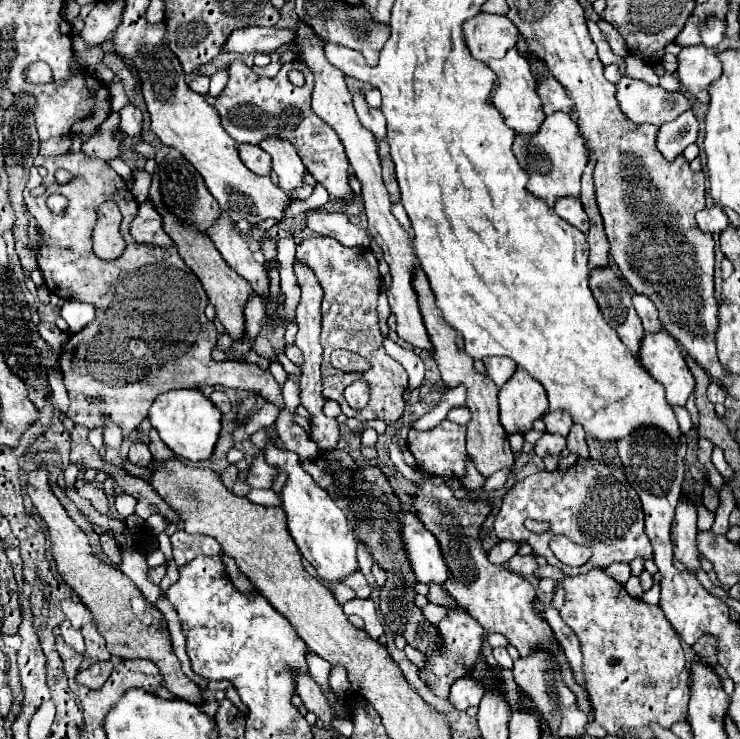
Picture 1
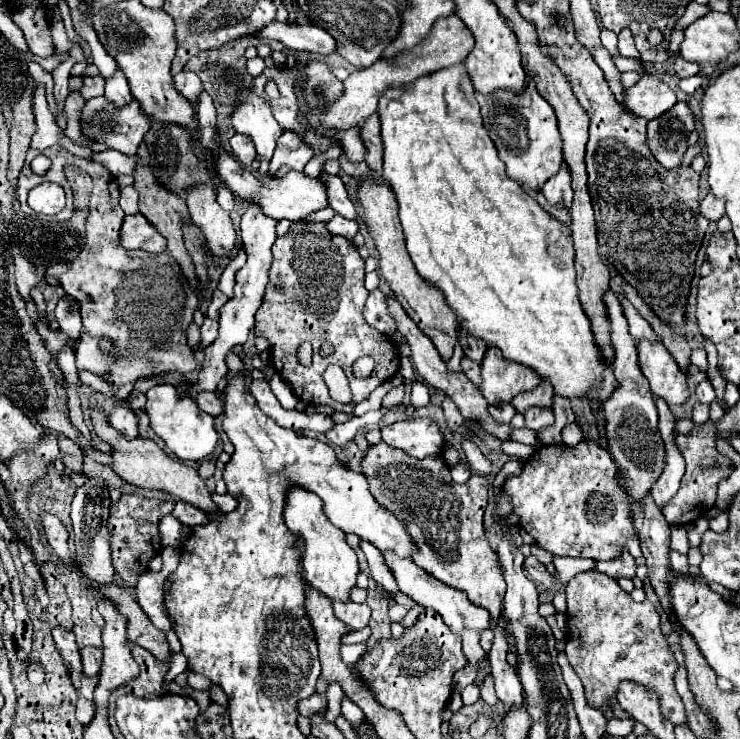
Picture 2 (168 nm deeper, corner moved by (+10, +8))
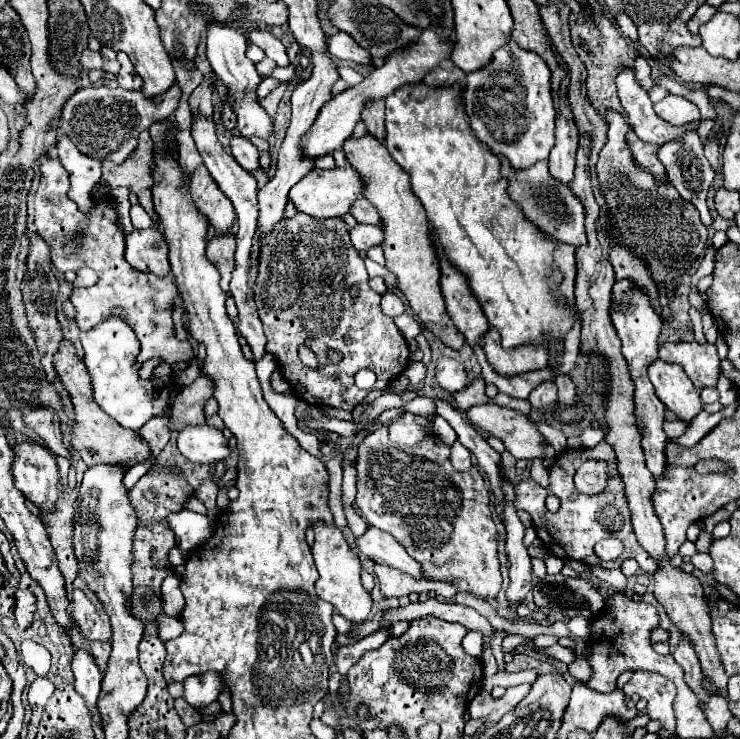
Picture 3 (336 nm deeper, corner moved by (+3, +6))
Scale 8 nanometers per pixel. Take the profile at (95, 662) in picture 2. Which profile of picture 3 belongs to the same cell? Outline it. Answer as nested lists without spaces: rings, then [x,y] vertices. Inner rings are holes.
[[[97,642],[97,644],[91,644],[91,650],[89,650],[99,666],[101,672],[107,670],[107,658],[111,654],[111,644],[109,642]]]

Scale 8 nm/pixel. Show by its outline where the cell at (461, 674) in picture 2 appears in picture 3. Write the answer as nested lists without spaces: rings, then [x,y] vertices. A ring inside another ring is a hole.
[[[511,634],[504,638],[502,643],[502,652],[504,654],[511,652],[517,645],[525,645],[529,642],[531,638],[518,635],[518,634]]]

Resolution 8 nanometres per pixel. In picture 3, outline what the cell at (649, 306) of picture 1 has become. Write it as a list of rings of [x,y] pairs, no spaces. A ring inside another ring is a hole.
[[[665,342],[659,346],[659,358],[665,362],[673,362],[685,368],[687,376],[695,384],[695,388],[715,386],[721,376],[719,356],[715,344],[697,344],[697,342]]]

